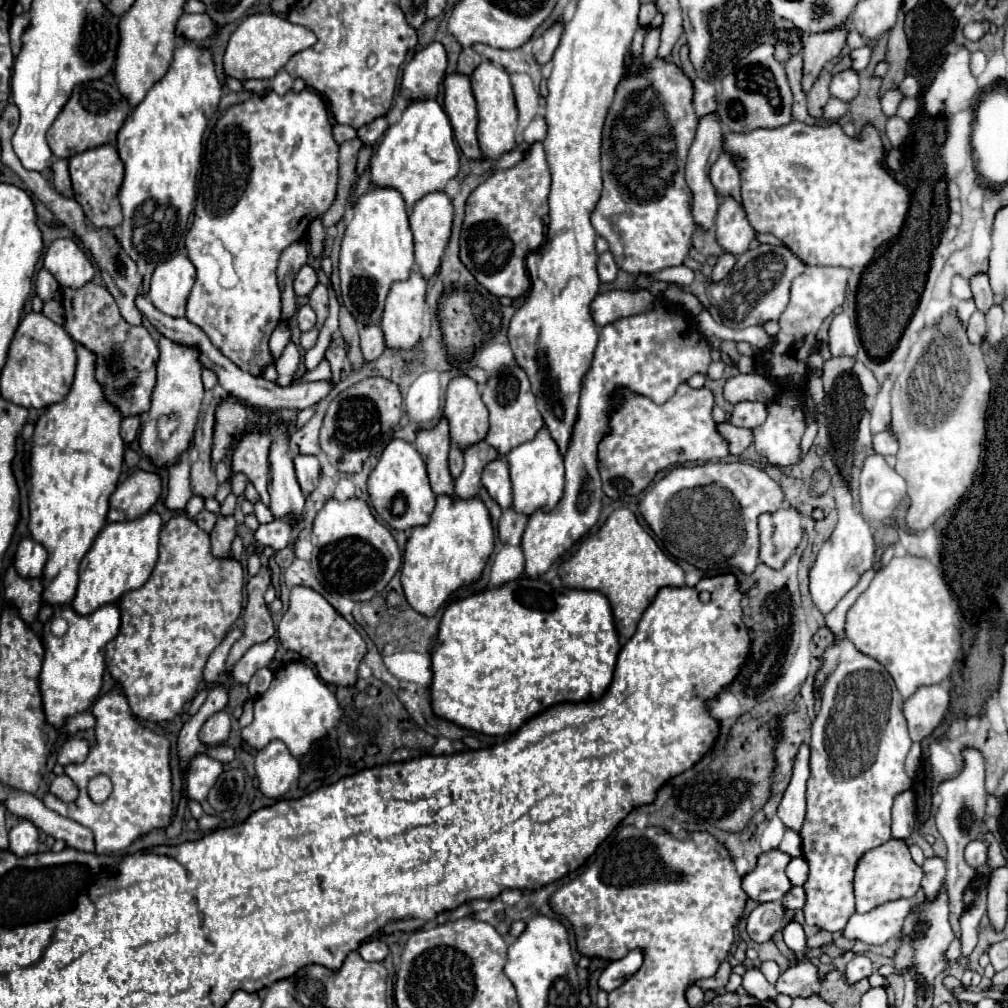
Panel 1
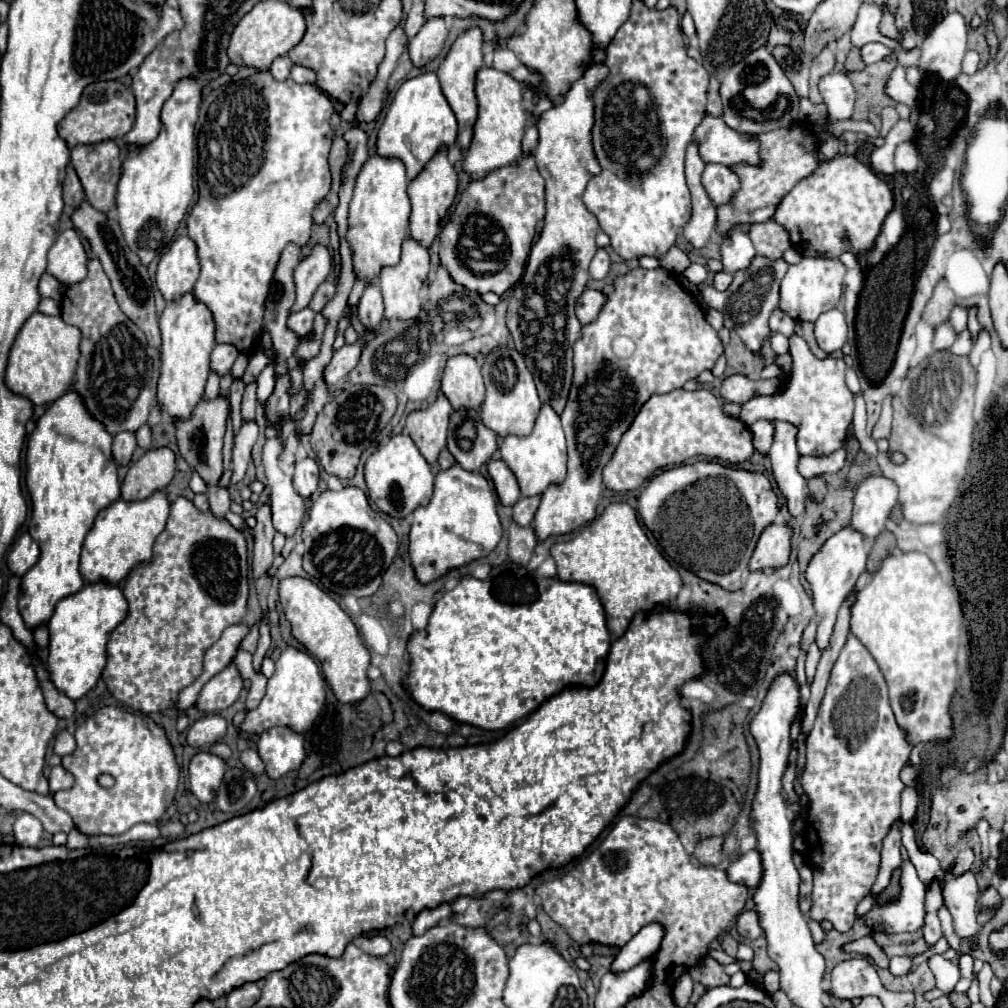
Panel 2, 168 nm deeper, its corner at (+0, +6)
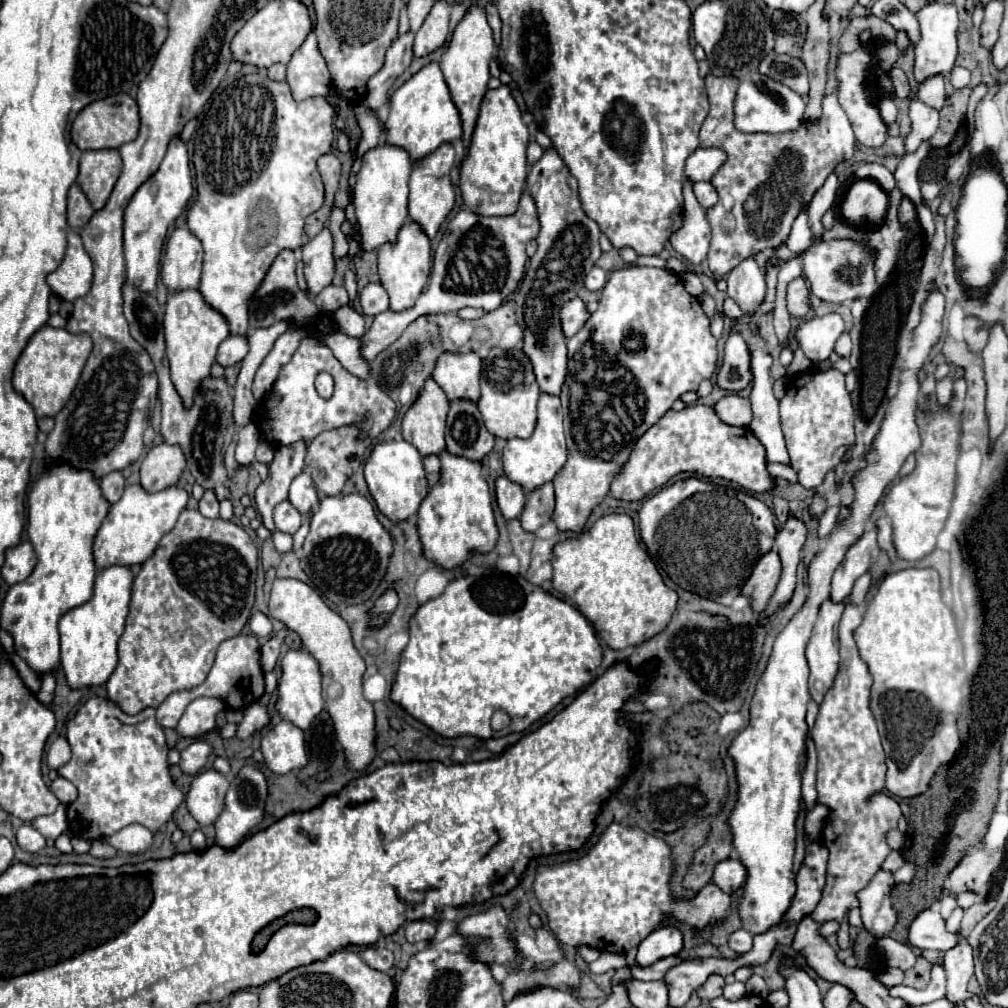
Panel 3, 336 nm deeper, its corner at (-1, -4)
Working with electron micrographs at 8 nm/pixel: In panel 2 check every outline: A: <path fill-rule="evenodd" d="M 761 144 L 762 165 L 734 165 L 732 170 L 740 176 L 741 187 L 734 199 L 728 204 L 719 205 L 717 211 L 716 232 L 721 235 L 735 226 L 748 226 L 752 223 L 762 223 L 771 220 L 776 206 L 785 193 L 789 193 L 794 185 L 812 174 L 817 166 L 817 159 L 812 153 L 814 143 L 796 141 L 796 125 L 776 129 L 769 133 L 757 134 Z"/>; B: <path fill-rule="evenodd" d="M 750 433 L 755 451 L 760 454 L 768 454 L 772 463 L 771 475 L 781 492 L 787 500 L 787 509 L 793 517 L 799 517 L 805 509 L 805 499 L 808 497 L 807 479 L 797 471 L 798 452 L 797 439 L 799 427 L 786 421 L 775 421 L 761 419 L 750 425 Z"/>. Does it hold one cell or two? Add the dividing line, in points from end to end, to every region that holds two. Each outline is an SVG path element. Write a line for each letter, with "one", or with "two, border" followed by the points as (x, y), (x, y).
A: one
B: two, border (773, 420), (773, 440), (768, 453)

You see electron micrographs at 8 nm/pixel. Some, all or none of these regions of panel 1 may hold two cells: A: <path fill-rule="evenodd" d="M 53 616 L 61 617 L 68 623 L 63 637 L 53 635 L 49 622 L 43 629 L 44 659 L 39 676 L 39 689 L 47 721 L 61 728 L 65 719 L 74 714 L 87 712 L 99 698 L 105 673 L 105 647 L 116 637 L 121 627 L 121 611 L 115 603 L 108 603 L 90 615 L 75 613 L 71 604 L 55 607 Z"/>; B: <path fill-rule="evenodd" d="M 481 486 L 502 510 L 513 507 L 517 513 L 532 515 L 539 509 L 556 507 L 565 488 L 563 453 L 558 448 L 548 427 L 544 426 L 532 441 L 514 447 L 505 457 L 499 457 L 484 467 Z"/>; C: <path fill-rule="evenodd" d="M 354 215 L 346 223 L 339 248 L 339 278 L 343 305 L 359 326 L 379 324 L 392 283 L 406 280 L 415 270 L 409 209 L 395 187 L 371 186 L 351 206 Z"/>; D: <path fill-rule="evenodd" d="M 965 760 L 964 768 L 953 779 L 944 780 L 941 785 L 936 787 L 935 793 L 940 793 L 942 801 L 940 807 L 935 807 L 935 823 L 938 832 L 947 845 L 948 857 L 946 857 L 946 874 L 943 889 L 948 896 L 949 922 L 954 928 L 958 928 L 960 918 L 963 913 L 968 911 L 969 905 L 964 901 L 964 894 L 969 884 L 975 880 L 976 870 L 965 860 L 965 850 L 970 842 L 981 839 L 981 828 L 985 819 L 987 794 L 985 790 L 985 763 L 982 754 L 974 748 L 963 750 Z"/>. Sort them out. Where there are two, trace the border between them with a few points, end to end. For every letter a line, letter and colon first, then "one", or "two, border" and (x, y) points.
A: one
B: two, border (504, 457), (508, 467), (512, 506)
C: one
D: one

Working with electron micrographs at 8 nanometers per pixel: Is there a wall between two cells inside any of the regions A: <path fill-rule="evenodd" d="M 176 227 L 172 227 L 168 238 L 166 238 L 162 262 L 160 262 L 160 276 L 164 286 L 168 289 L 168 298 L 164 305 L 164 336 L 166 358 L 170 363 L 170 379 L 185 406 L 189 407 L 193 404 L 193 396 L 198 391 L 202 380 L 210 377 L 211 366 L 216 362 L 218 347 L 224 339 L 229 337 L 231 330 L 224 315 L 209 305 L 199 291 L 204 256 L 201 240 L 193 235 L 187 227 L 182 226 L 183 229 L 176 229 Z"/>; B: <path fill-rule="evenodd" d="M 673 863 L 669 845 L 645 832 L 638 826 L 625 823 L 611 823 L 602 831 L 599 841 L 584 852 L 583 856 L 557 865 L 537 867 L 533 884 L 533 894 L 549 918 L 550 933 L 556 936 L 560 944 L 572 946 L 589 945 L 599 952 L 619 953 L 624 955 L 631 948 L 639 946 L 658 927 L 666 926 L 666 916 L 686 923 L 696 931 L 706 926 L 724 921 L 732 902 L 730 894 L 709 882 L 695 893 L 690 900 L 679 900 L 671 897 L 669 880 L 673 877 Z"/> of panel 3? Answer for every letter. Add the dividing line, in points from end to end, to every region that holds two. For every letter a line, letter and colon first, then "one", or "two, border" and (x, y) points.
A: two, border (198, 288), (183, 288), (168, 292)
B: one

